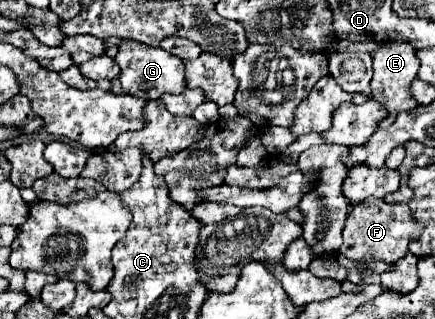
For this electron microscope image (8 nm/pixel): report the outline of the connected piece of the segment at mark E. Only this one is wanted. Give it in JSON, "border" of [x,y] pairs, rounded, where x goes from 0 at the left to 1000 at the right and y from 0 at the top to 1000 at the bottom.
{"border":[[[887,122],[869,141],[864,160],[855,160],[855,191],[860,191],[860,241],[855,241],[855,304],[887,335],[892,367],[878,373],[869,386],[869,398],[892,398],[906,379],[906,361],[915,361],[920,348],[943,348],[952,342],[961,323],[943,304],[938,273],[943,260],[956,248],[961,229],[961,179],[956,179],[956,154],[943,129],[929,122]]]}

